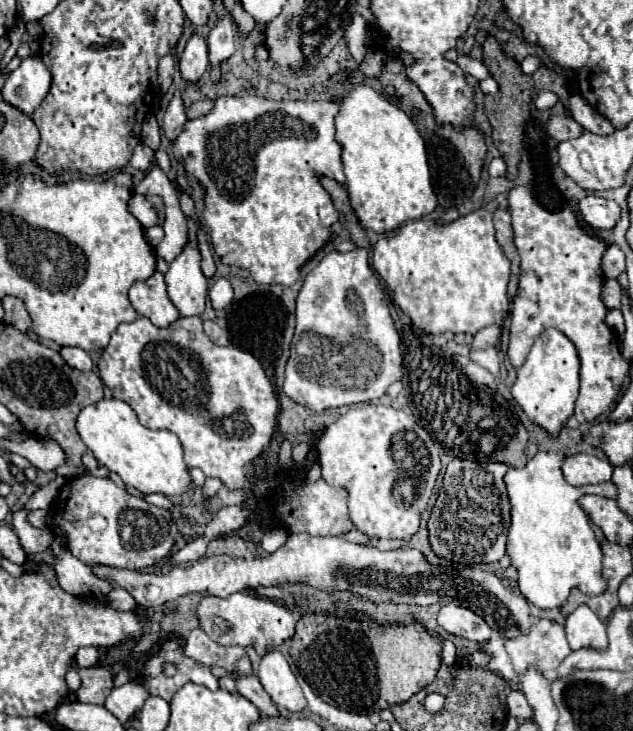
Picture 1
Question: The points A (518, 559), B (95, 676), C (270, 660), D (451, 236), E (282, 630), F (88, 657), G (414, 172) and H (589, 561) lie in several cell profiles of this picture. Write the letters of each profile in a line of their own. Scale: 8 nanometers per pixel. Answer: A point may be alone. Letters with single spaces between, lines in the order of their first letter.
A H
B
C
D
E
F
G

